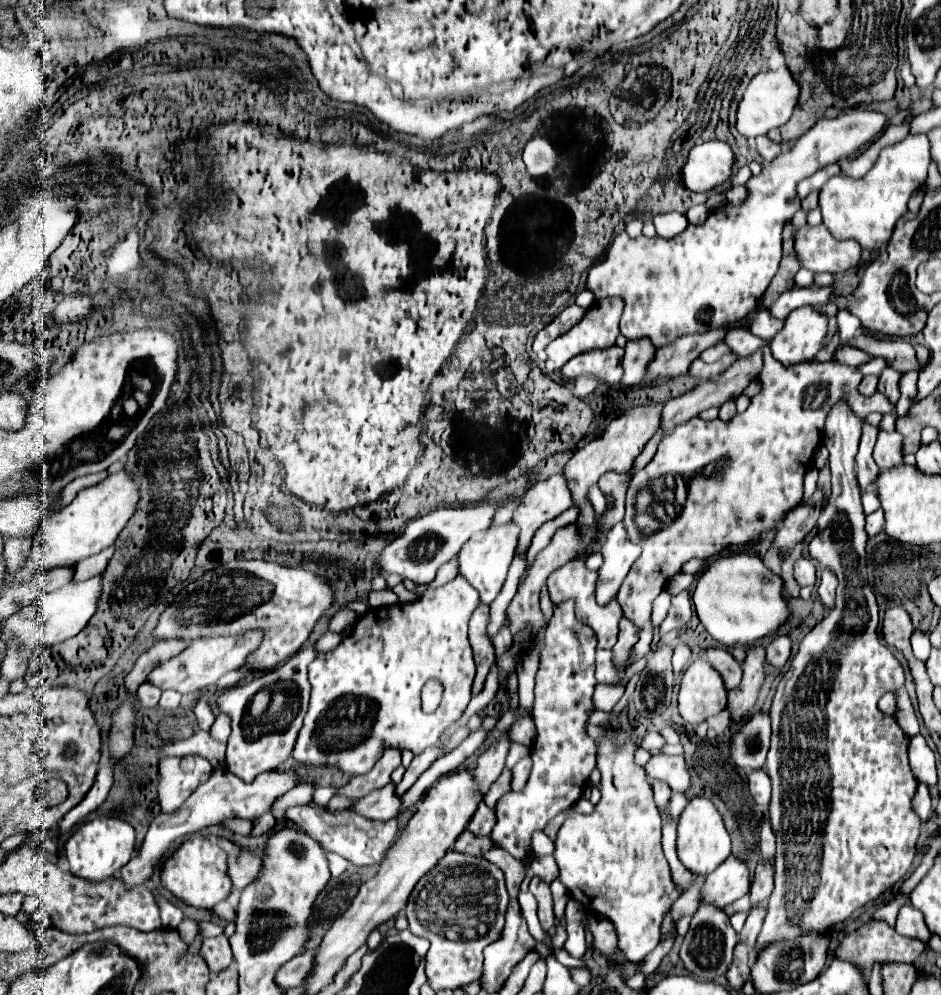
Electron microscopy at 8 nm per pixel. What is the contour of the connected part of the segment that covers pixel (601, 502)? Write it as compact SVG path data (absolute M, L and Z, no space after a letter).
M598 485L592 486L588 491L588 500L596 514L602 514L606 508L606 501Z

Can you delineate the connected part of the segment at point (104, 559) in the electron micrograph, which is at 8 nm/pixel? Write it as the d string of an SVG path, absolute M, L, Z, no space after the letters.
M107 548L107 550L103 550L103 552L97 554L97 556L91 556L91 558L81 560L81 562L75 566L73 582L89 580L89 578L93 578L93 576L99 576L101 570L105 570L105 566L107 566L111 554L113 554L113 548Z

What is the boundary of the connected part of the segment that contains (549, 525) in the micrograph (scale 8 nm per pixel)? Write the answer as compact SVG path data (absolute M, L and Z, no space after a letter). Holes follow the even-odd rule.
M577 506L569 508L569 516L561 516L561 518L555 518L549 522L546 522L543 525L543 528L535 534L533 544L531 544L531 548L529 548L529 552L527 552L527 568L525 568L525 572L521 574L519 582L521 582L521 580L525 580L525 576L527 576L529 568L531 568L531 564L533 564L533 556L535 556L541 548L545 548L545 544L549 544L556 530L565 526L567 522L573 522L575 518L577 518ZM557 520L559 520L559 522L557 522Z

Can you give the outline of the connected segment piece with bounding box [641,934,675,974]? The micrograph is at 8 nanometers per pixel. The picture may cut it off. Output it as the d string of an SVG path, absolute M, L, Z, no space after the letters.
M671 934L665 942L661 942L645 960L643 960L643 966L641 966L641 972L645 972L645 974L651 974L653 970L657 970L657 966L659 966L659 962L663 960L663 956L671 950L671 946L673 946L673 940L675 940L675 934Z

